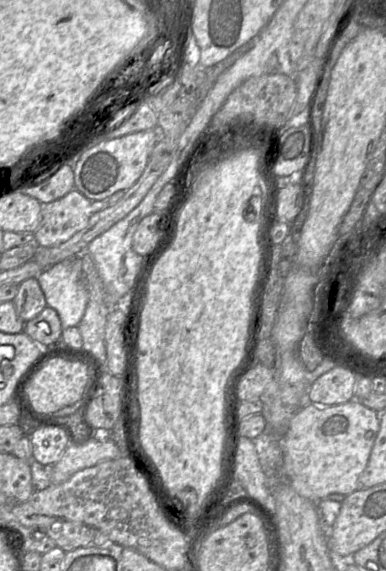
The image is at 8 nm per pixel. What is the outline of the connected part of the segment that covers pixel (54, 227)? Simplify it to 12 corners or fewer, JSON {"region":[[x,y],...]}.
{"region":[[76,188],[42,204],[38,247],[60,245],[84,229],[91,201]]}

